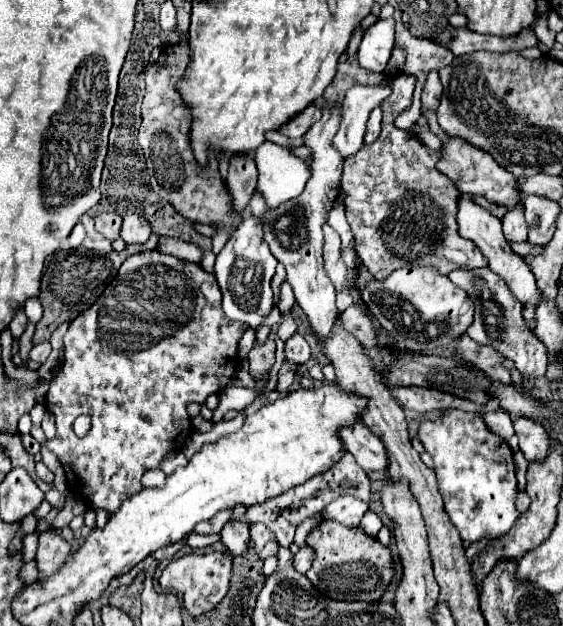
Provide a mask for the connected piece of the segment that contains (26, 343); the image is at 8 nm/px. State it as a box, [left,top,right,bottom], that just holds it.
[20,322,34,364]

